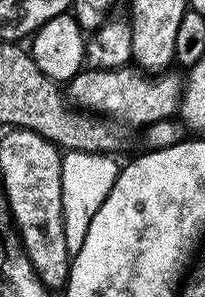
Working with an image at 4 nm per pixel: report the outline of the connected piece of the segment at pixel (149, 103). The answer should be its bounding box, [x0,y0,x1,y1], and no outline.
[67,67,182,130]

